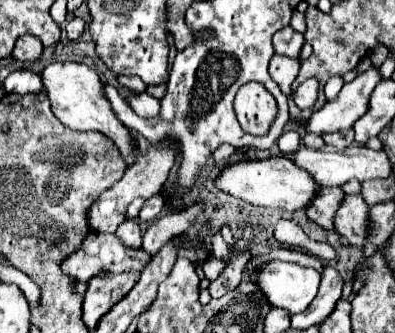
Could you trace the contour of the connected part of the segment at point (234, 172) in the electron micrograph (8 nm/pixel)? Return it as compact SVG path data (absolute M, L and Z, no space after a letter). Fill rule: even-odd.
M269 157L269 159L257 159L257 161L229 163L219 171L213 185L231 197L243 199L245 203L283 209L289 213L307 207L311 195L315 195L315 191L319 189L319 185L311 183L311 179L307 179L307 175L299 171L299 167L291 165L287 157Z

